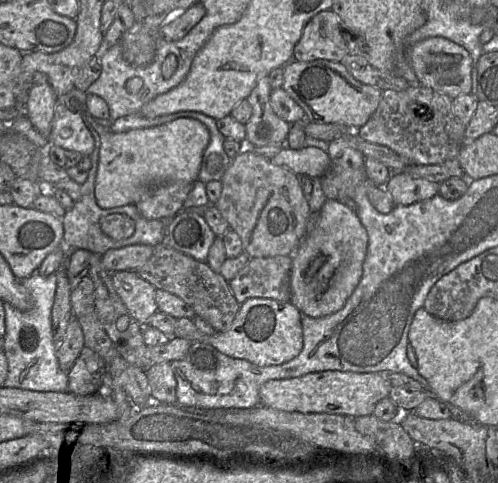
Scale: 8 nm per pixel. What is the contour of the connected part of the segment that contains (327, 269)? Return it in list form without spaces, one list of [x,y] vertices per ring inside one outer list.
[[[327,199],[312,230],[305,234],[292,255],[289,302],[300,313],[313,318],[331,315],[342,309],[362,278],[367,249],[368,234],[358,214],[340,201]]]

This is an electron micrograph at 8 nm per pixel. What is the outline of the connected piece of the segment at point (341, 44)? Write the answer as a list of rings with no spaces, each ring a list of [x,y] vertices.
[[[329,9],[317,13],[305,25],[295,45],[292,60],[309,62],[325,59],[340,62],[347,54],[342,20]]]

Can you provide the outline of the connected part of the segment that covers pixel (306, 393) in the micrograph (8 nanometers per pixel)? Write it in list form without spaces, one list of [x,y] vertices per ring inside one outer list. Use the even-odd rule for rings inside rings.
[[[329,370],[298,378],[267,381],[260,387],[259,395],[260,405],[281,411],[359,417],[371,415],[376,404],[389,396],[391,388],[385,373]]]

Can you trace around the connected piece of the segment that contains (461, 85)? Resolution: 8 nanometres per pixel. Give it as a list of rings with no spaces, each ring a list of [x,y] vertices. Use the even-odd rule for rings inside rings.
[[[431,37],[414,44],[407,49],[407,59],[415,73],[418,84],[431,88],[449,97],[470,94],[472,90],[472,59],[462,46],[444,37]]]

